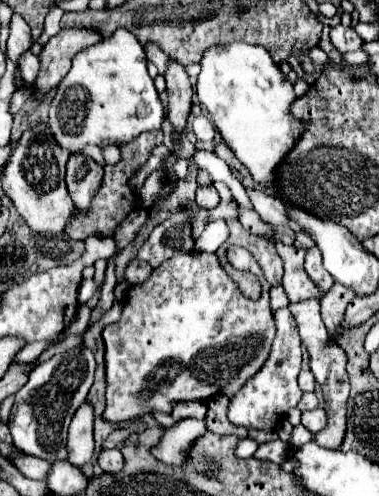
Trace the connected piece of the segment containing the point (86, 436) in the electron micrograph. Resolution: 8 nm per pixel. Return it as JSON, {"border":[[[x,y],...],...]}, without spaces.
{"border":[[[83,402],[69,426],[69,462],[73,466],[83,466],[93,456],[93,422],[95,422],[95,410],[89,406],[89,402]]]}

